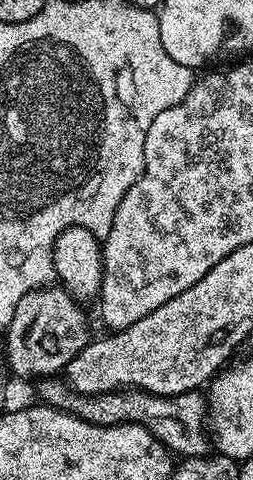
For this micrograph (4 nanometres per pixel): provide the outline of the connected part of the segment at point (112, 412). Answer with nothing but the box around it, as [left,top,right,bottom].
[38,378,213,457]

